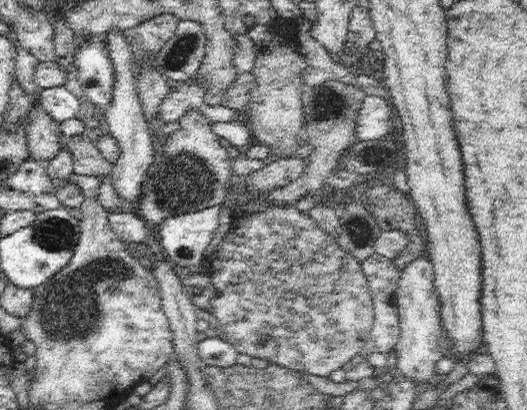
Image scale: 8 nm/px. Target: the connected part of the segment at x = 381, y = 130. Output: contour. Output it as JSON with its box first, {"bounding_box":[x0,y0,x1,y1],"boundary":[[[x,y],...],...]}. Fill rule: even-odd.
{"bounding_box":[356,95,393,142],"boundary":[[[365,95],[362,108],[356,116],[356,142],[382,138],[389,132],[390,119],[393,115],[392,105],[382,96]]]}

